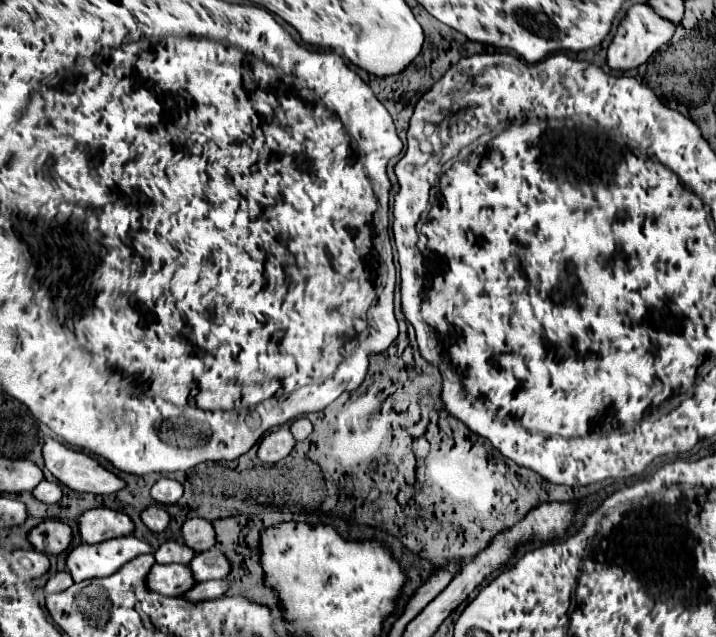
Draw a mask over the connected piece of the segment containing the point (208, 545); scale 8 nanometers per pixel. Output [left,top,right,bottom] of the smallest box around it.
[182,519,216,553]

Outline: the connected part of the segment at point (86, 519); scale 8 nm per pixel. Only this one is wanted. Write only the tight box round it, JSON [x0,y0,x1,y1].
[78,507,134,543]

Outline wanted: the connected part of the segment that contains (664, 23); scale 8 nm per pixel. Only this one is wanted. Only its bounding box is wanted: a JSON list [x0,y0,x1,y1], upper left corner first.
[608,3,676,69]

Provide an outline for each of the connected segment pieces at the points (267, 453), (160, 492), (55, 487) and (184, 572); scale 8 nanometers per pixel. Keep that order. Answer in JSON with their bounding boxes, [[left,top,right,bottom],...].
[[258,427,296,463],[152,479,184,505],[32,481,62,503],[148,563,196,597]]

